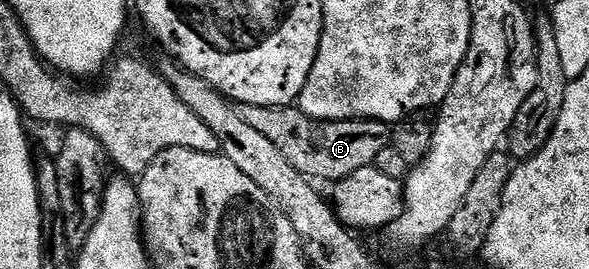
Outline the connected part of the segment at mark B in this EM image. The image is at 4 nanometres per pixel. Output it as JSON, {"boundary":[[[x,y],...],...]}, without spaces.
{"boundary":[[[237,103],[234,110],[238,117],[242,117],[242,121],[246,121],[246,125],[252,126],[257,133],[263,133],[286,157],[286,161],[290,161],[290,165],[298,169],[298,173],[307,175],[313,181],[345,179],[350,177],[350,173],[358,173],[358,169],[373,166],[378,153],[392,142],[392,127],[387,123],[378,122],[377,119],[343,119],[337,123],[322,123],[302,113],[296,105],[267,107]]]}

